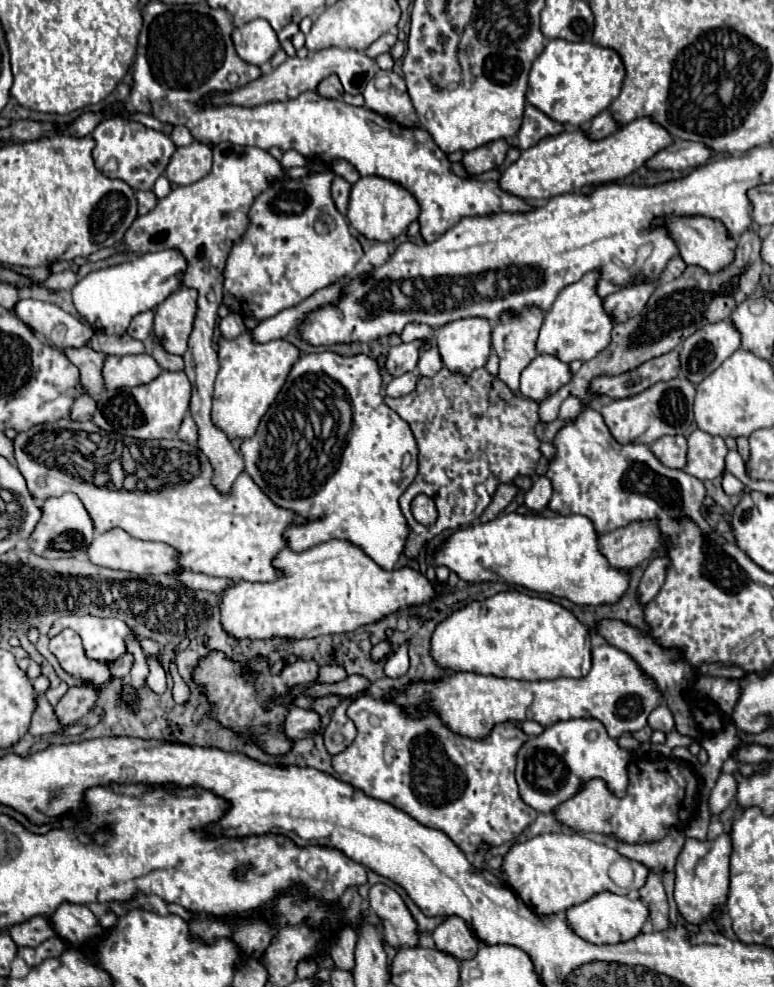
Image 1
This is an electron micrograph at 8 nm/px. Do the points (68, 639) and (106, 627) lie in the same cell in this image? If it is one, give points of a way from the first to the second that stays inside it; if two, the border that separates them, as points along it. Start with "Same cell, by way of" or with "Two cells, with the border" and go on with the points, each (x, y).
Two cells, with the border (51, 639), (59, 634), (62, 629), (66, 627), (72, 628), (81, 637), (85, 656), (89, 660), (104, 662), (109, 666)

